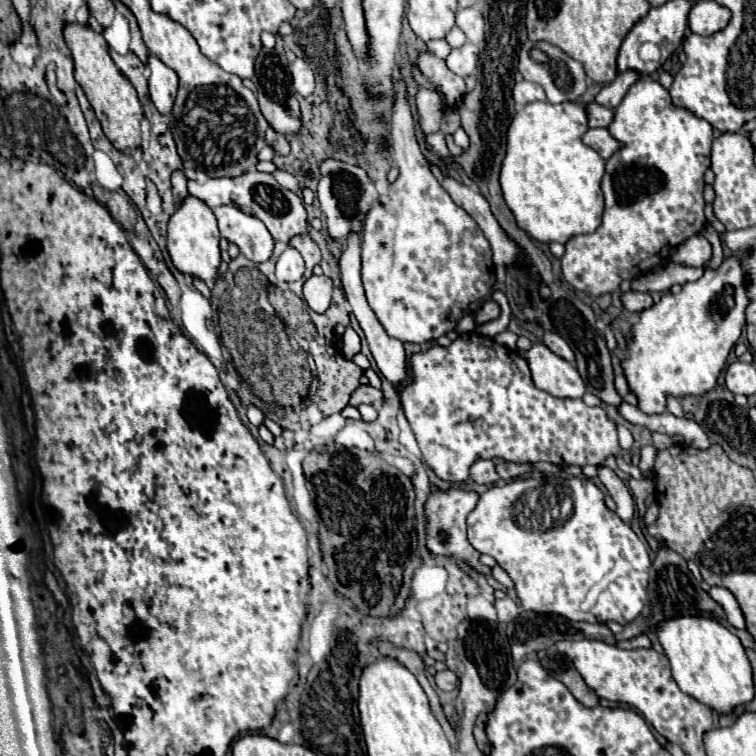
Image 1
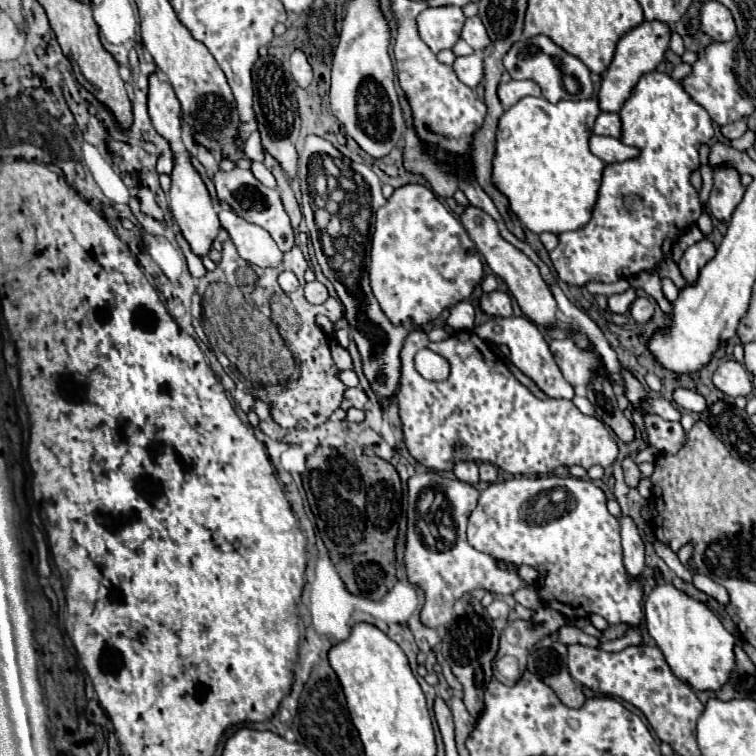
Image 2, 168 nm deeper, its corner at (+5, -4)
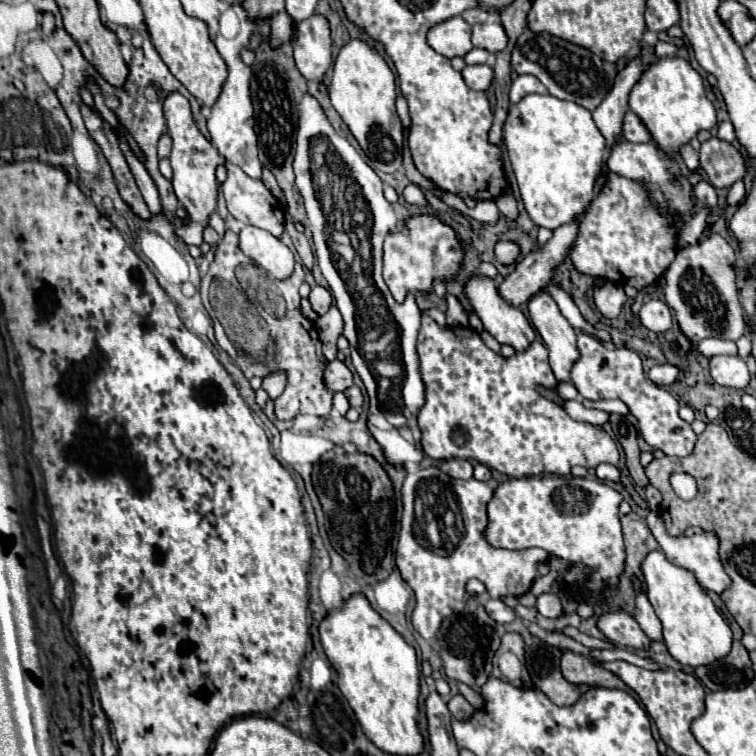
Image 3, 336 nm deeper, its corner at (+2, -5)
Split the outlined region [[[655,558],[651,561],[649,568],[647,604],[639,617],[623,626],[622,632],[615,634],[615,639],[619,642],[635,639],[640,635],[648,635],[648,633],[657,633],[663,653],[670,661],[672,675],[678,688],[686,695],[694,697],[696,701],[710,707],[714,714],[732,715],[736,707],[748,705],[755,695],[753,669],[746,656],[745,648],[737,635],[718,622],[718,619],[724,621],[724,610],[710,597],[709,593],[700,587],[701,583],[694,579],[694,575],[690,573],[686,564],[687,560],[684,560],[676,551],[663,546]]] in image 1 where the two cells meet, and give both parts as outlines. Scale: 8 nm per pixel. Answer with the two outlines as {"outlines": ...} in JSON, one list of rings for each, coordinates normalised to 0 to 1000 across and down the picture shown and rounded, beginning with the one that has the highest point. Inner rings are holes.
{"outlines":[[[[874,722],[868,733],[868,739],[861,742],[858,751],[858,767],[856,778],[856,799],[841,816],[839,821],[824,828],[824,835],[813,839],[816,849],[821,847],[840,845],[847,840],[857,840],[857,837],[869,837],[870,829],[885,819],[906,815],[921,816],[943,816],[943,819],[952,819],[958,821],[958,807],[951,803],[950,798],[934,784],[926,770],[918,766],[918,761],[910,753],[909,741],[905,741],[901,734]]],[[[906,815],[878,821],[869,833],[869,841],[881,869],[886,874],[889,893],[897,910],[935,933],[947,946],[968,946],[974,935],[989,933],[999,919],[996,885],[979,845],[943,816]]]]}

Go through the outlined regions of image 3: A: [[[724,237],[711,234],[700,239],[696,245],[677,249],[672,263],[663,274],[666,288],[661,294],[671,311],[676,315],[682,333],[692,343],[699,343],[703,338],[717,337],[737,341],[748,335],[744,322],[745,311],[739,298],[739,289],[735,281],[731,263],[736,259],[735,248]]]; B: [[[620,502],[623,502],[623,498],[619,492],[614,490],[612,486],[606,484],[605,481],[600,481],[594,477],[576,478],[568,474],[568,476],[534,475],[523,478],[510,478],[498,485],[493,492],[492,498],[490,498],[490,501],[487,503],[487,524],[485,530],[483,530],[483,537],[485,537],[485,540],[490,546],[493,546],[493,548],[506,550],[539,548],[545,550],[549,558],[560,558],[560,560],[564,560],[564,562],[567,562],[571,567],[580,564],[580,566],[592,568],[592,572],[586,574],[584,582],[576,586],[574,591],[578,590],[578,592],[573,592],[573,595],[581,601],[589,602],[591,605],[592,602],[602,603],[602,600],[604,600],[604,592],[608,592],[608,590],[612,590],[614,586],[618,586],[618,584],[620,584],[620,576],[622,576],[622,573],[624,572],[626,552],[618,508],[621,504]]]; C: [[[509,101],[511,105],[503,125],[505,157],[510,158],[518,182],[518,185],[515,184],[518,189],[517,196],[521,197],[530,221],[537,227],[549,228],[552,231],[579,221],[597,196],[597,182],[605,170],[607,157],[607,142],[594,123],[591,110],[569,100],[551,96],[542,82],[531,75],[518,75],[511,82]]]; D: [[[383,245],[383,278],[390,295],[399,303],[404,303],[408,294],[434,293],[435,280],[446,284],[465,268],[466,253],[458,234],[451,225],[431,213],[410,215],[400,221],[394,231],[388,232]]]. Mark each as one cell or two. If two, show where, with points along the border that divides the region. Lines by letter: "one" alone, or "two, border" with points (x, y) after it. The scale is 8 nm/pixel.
A: one
B: one
C: two, border (548, 94), (527, 93), (519, 101), (511, 105)
D: one

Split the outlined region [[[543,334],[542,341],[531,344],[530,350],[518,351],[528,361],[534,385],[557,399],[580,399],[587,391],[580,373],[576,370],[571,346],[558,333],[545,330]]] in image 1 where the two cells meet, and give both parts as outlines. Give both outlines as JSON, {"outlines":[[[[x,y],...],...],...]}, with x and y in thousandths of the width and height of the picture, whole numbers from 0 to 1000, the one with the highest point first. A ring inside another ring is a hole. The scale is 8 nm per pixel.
{"outlines":[[[[721,437],[718,442],[720,446],[717,446],[716,454],[720,454],[734,470],[745,472],[753,480],[761,481],[759,466],[757,466],[755,458],[751,456],[751,452],[745,446],[741,446],[738,440],[725,437]]],[[[720,454],[702,455],[701,463],[685,466],[698,478],[710,515],[737,528],[767,528],[776,519],[761,481],[730,467]]]]}

